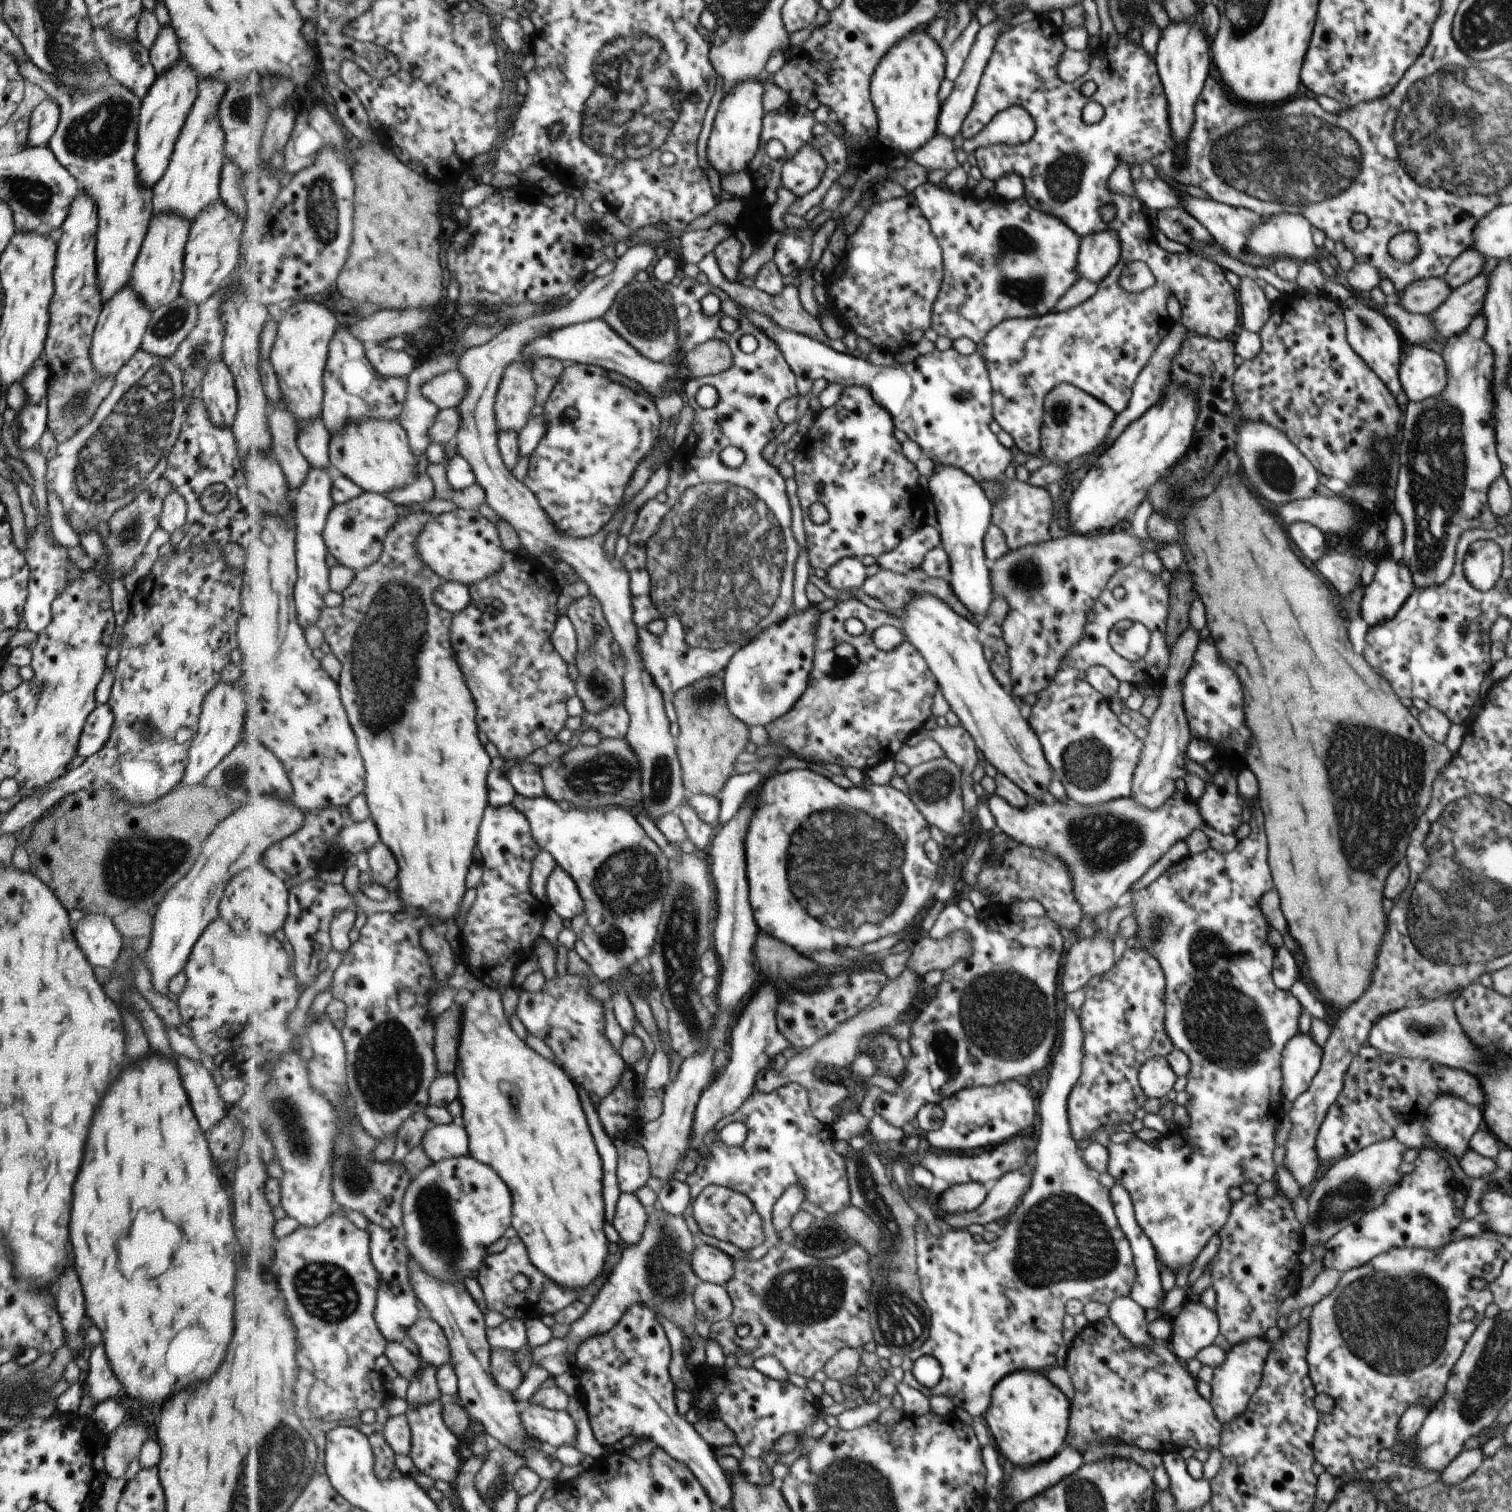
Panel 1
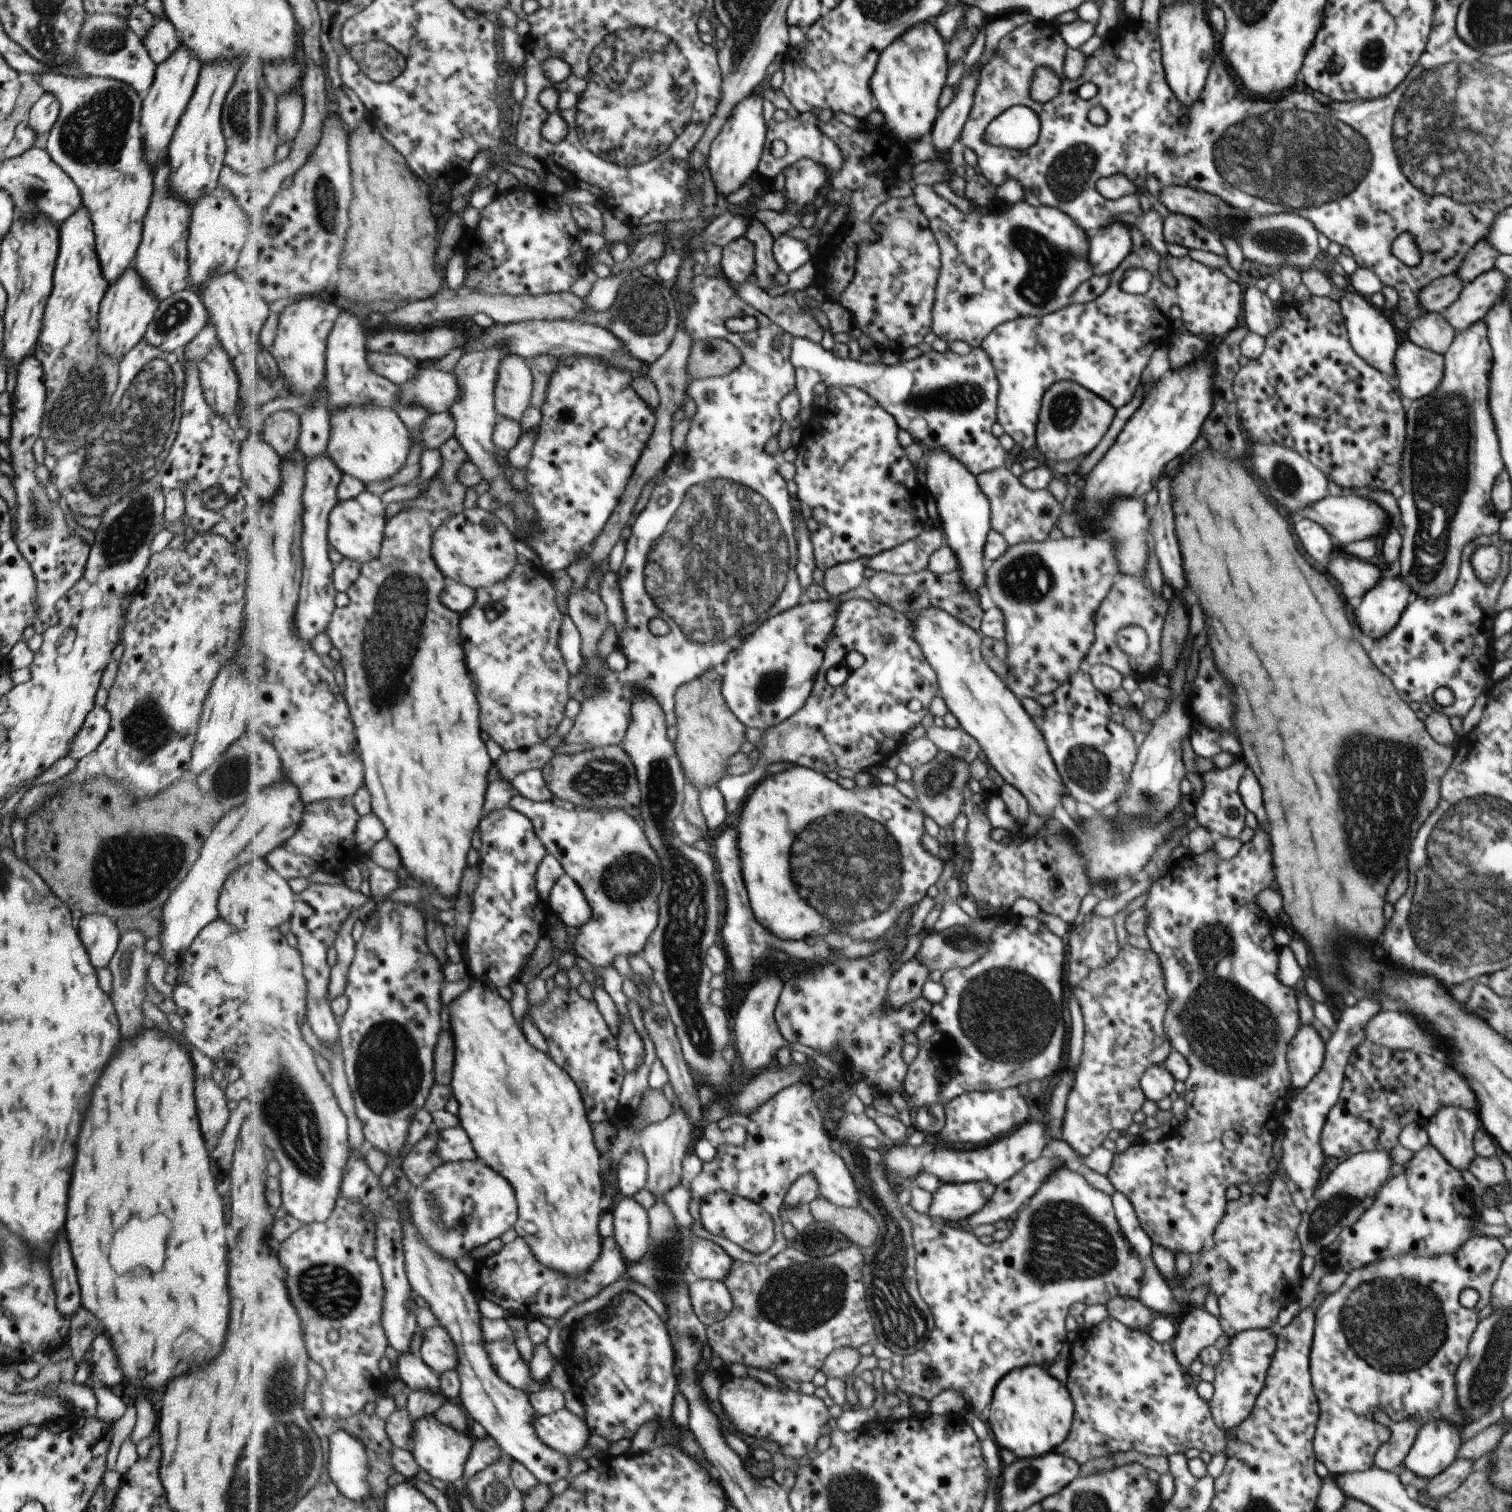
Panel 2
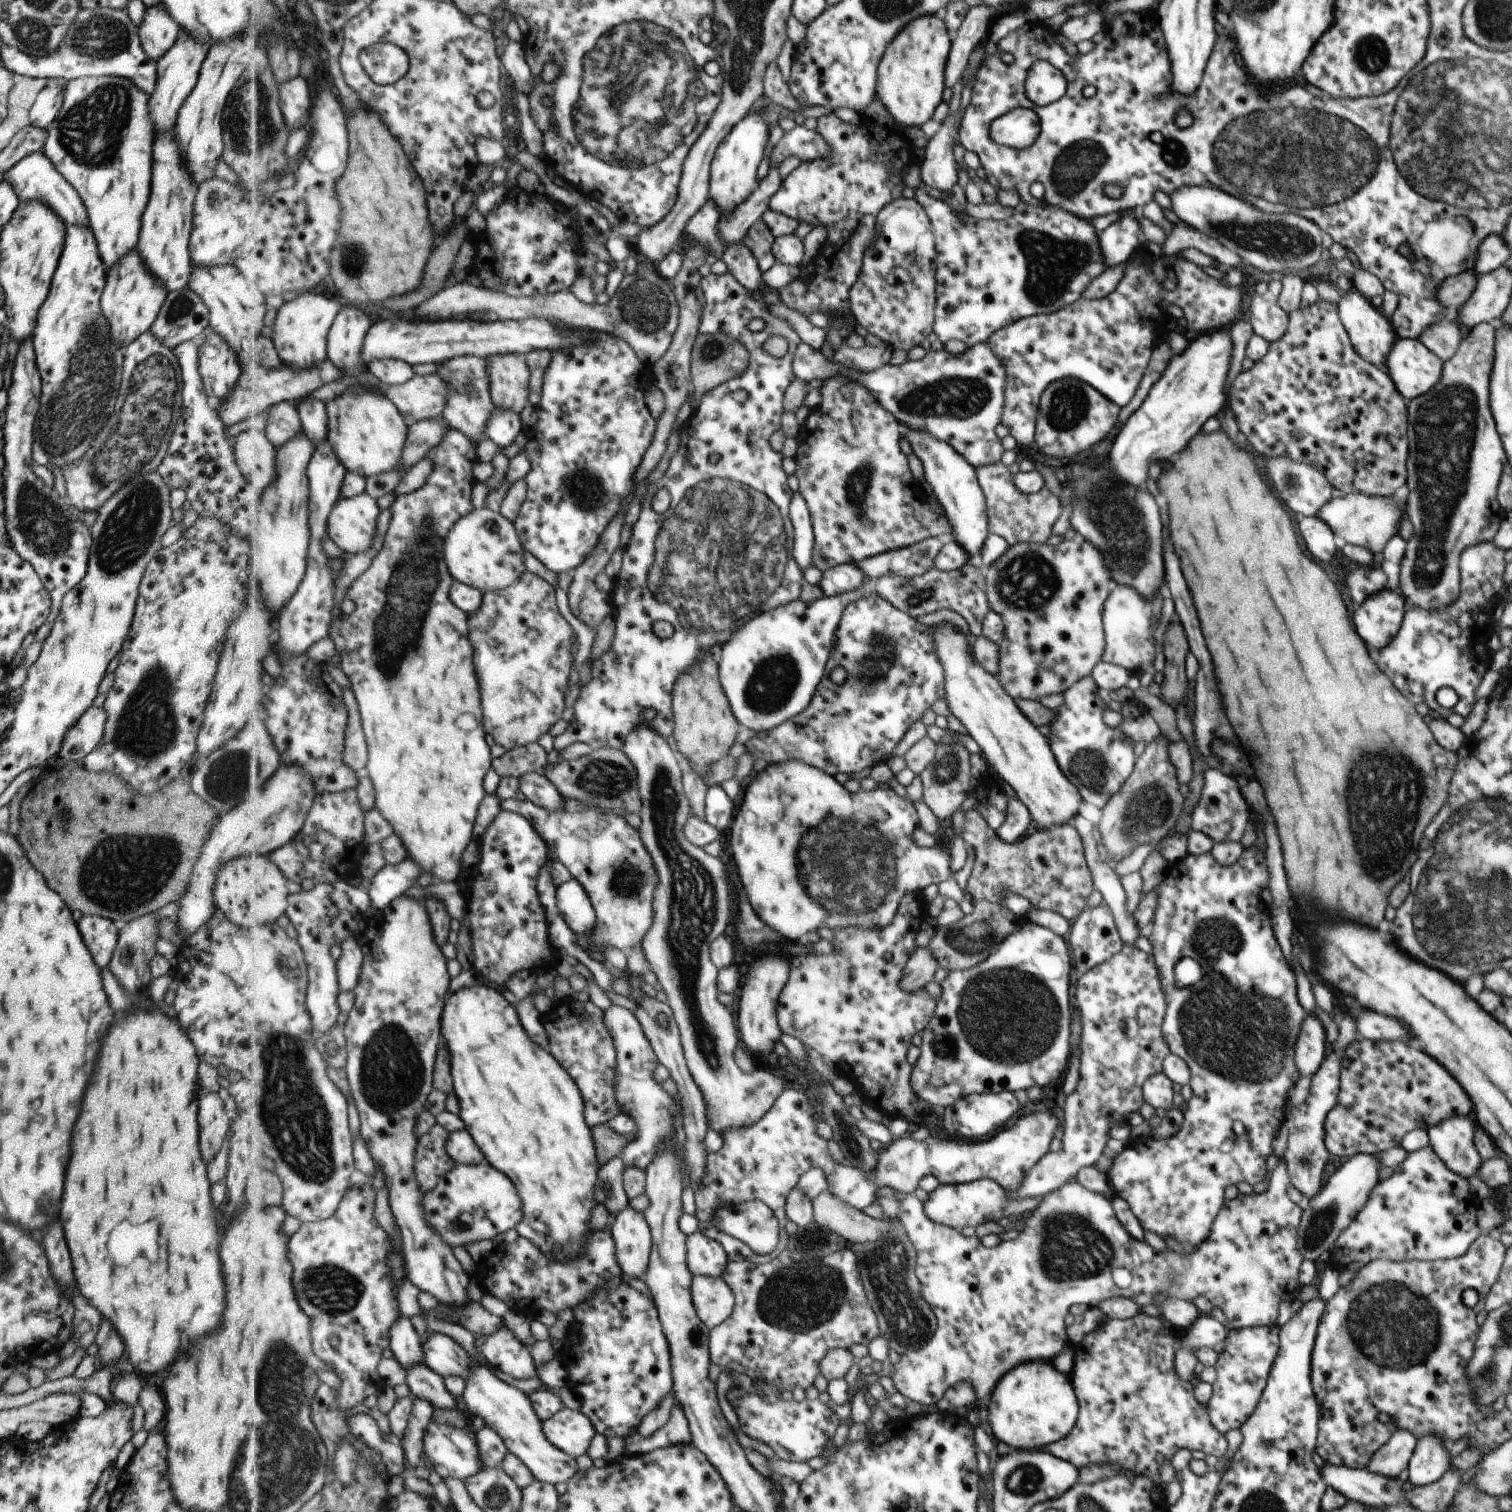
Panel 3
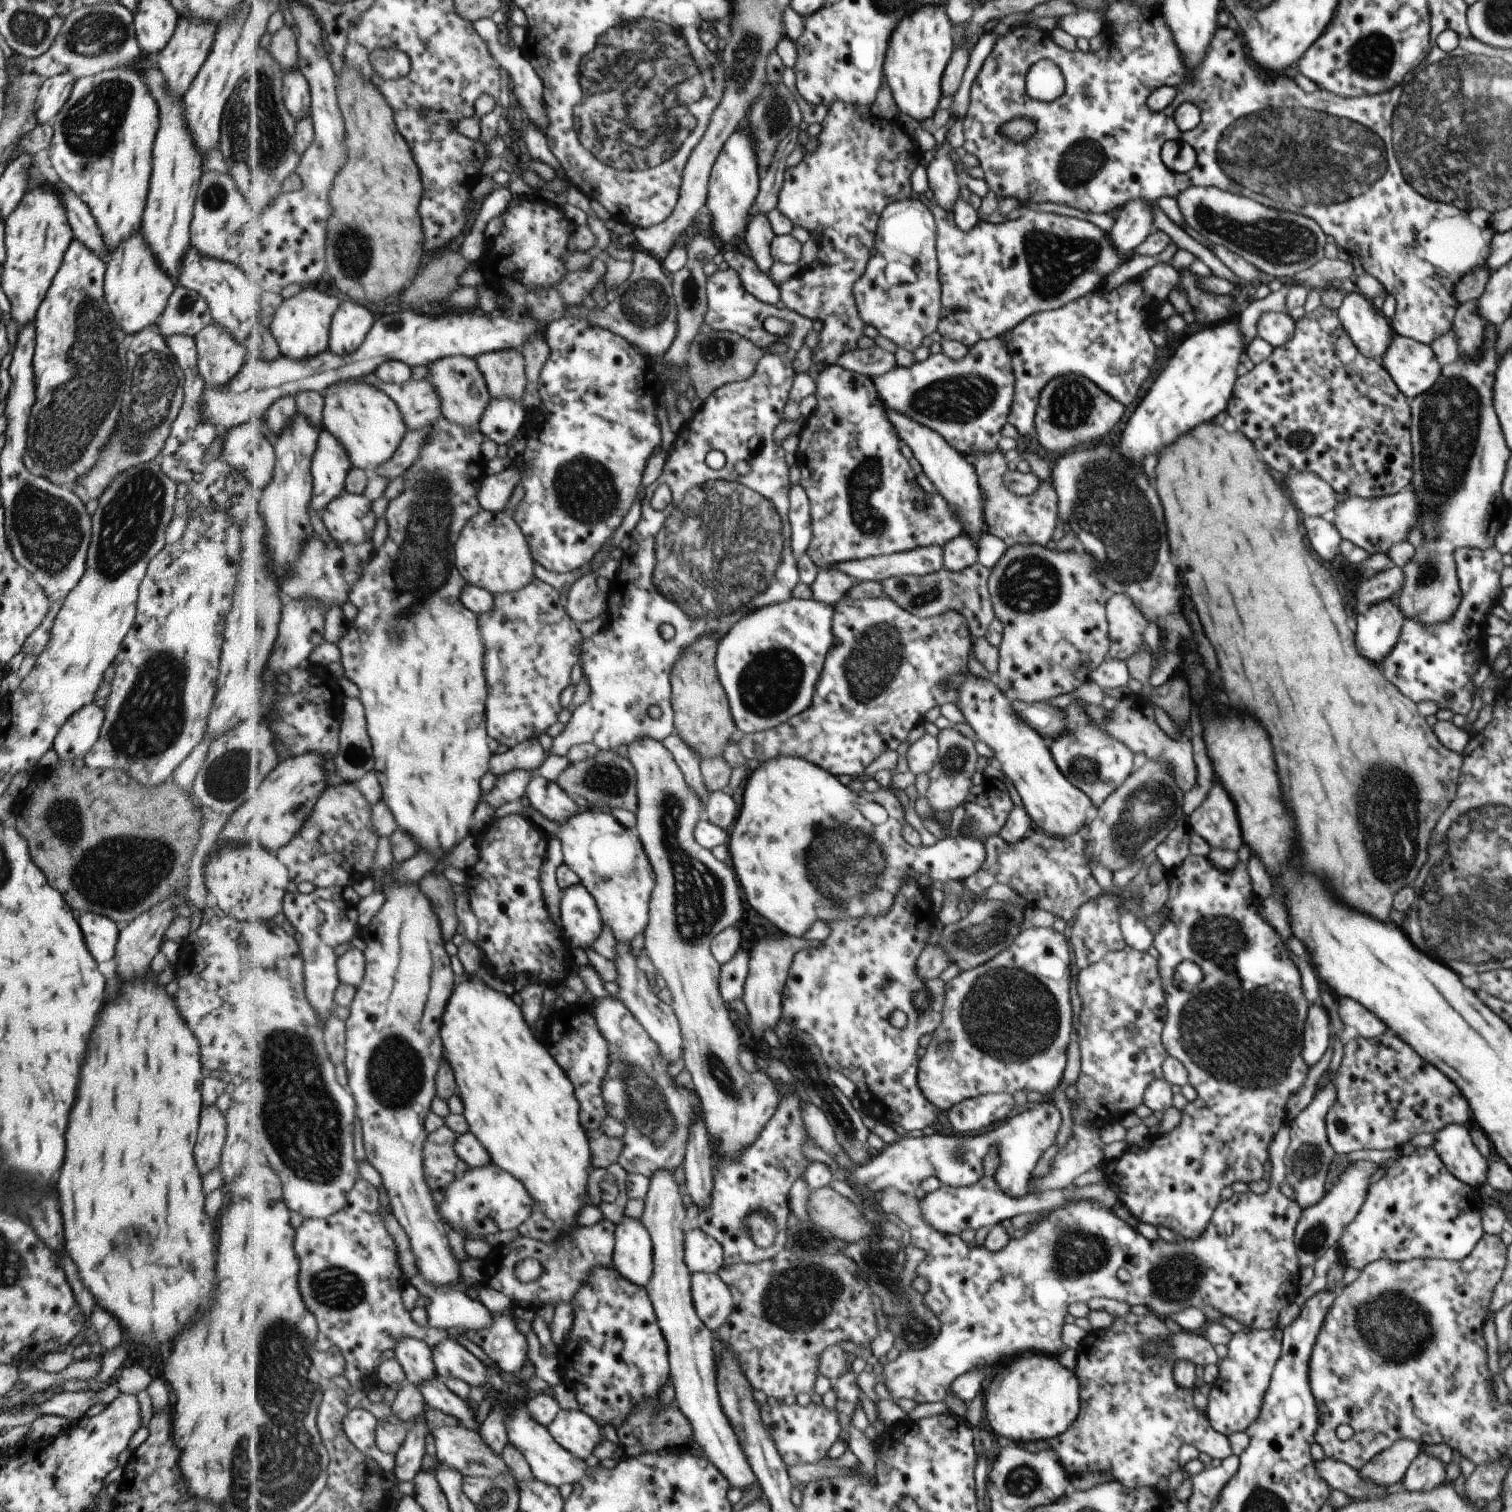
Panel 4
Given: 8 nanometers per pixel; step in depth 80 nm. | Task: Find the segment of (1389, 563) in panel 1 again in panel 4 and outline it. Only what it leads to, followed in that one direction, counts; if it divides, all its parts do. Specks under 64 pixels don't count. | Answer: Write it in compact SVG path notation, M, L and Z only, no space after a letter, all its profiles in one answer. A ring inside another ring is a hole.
M1391 599L1374 604L1366 614L1357 614L1357 648L1361 654L1379 666L1396 646L1404 619Z

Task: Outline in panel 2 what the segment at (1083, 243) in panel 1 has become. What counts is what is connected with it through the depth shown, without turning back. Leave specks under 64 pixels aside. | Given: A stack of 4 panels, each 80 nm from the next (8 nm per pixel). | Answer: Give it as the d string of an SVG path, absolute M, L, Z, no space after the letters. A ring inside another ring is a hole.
M1120 222L1107 223L1089 238L1088 263L1095 275L1112 273L1130 254L1131 227Z

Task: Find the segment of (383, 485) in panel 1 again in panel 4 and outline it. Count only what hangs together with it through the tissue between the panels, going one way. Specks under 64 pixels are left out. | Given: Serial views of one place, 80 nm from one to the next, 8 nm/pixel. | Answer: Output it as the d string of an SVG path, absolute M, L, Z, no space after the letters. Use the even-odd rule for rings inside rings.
M349 379L321 393L325 401L323 428L331 431L348 450L353 467L372 474L380 464L393 458L409 430L400 406L383 389L369 381Z

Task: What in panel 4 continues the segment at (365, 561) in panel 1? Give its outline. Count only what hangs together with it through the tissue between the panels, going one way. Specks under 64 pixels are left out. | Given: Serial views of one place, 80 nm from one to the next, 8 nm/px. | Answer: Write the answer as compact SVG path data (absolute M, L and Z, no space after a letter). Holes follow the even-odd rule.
M346 491L328 504L321 518L329 534L340 543L371 540L379 521L367 496Z

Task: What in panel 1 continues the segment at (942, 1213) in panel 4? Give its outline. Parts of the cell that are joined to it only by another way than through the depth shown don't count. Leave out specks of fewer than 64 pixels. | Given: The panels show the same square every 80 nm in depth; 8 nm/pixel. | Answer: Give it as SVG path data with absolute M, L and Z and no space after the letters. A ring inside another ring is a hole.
M969 1182L949 1185L939 1195L939 1210L945 1214L958 1214L975 1210L987 1195L987 1185Z

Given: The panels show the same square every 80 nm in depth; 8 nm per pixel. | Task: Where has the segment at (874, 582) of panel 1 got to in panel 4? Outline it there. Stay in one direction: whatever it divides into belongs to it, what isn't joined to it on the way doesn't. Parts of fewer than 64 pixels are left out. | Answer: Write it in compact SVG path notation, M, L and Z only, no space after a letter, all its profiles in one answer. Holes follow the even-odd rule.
M975 562L959 572L943 568L921 576L889 577L882 583L887 597L897 601L901 608L912 612L919 618L932 617L946 610L958 612L966 620L971 638L975 639L983 637L989 622L995 616L992 611L991 596L988 592L989 576L991 576L990 569Z

